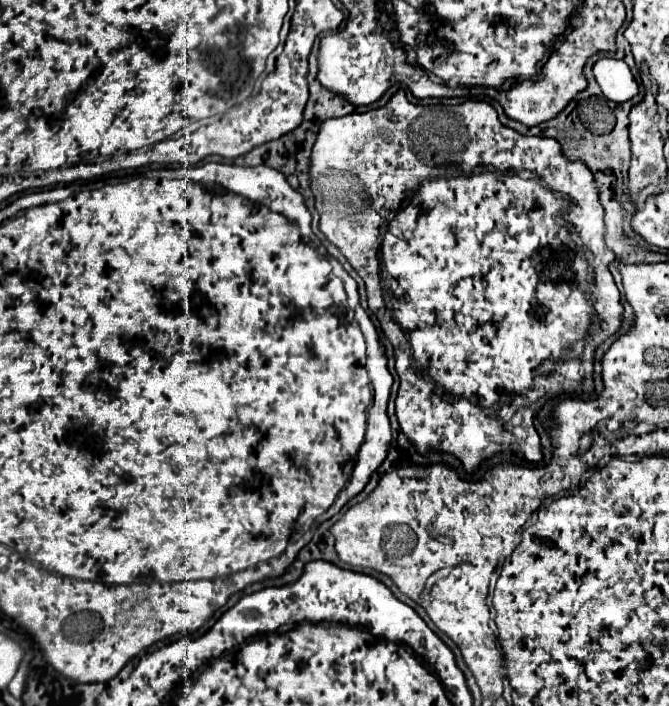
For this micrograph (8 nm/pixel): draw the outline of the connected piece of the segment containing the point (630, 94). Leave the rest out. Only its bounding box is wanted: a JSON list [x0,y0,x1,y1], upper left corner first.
[593,57,639,103]

